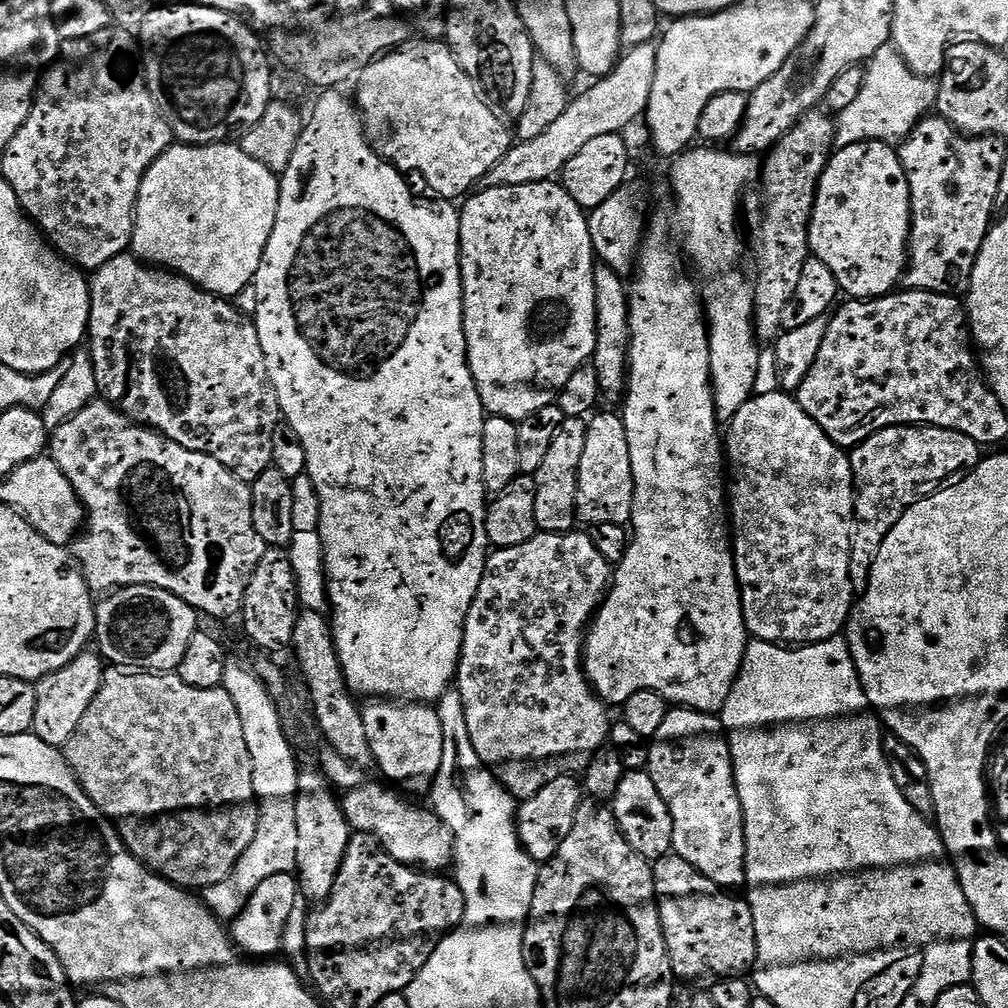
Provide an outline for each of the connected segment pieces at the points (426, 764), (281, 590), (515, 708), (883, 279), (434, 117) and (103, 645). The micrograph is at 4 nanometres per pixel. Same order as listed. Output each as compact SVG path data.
M380 698L365 703L362 711L366 742L370 746L375 771L380 771L389 785L397 784L392 786L401 793L431 793L432 783L436 781L442 766L442 722L439 711L419 702L385 702Z
M265 547L262 558L254 570L254 574L248 583L248 589L244 595L244 606L242 617L244 616L244 632L248 635L248 640L256 648L261 648L261 653L280 652L289 647L294 636L294 626L298 615L298 597L296 594L296 575L290 566L290 558L283 548Z
M573 530L570 532L542 532L537 531L522 546L495 549L489 555L482 582L478 586L478 594L474 594L474 602L470 606L470 614L466 614L464 623L464 641L460 651L460 666L456 669L455 687L462 698L462 710L466 710L466 726L470 729L470 742L474 742L474 750L478 750L478 758L496 775L496 781L506 791L515 796L517 801L523 802L538 794L542 786L554 782L559 776L570 776L583 773L592 761L592 755L605 747L610 736L609 709L603 700L592 691L584 674L582 657L584 654L584 638L592 623L592 617L600 610L604 603L608 589L614 575L613 565L598 554L594 542L590 542L587 531Z
M863 140L833 151L816 191L808 247L815 259L830 266L841 293L854 300L889 295L901 283L908 267L908 238L912 235L912 203L906 170L899 151L882 140Z
M436 38L424 39L428 40L422 41L421 44L408 42L399 50L389 51L387 54L381 55L379 58L373 60L370 65L364 68L355 81L355 84L357 84L354 103L359 111L360 120L364 123L364 130L368 138L368 143L379 152L380 157L383 160L387 160L389 164L393 164L394 167L399 168L400 171L405 174L417 172L417 174L436 191L435 195L437 197L452 202L457 199L455 196L460 196L459 198L467 197L469 193L477 187L477 184L489 170L491 170L491 168L511 150L514 143L514 132L510 127L509 121L482 95L477 81L464 73L462 66L456 60L456 55L452 53L452 49L448 47L447 43L441 42Z
M150 586L118 588L101 600L96 604L94 644L109 665L120 670L175 673L198 630L195 608L166 590Z

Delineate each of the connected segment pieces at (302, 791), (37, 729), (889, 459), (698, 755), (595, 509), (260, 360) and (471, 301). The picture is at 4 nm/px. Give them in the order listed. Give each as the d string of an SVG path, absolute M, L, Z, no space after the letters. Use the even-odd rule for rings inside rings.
M301 771L296 793L296 817L298 854L295 875L298 877L298 892L303 899L305 896L308 900L316 900L312 902L323 902L328 899L330 890L334 890L334 878L338 878L338 870L344 861L350 829L333 789L319 771Z
M85 650L78 658L62 666L62 670L54 670L35 681L38 706L34 706L34 735L42 738L42 742L46 742L52 748L63 749L64 745L70 742L74 730L78 730L82 714L90 710L90 702L94 702L94 694L98 694L102 686L105 671L105 661L95 651Z
M901 426L883 428L866 438L851 449L850 459L856 490L856 520L859 521L852 533L850 578L853 593L862 597L868 589L878 550L898 518L902 518L907 508L932 495L945 482L975 468L982 459L982 448L974 442L974 438L949 428Z
M673 707L666 714L666 722L656 736L651 737L648 749L647 774L658 786L662 802L670 810L672 819L672 852L680 856L694 870L698 870L710 882L725 890L740 890L745 887L746 838L742 802L736 789L736 775L732 769L732 751L723 724L713 713L696 712L692 708Z
M597 411L588 420L586 451L578 470L576 515L584 526L610 522L627 525L634 506L634 474L630 466L630 442L626 442L623 415Z
M131 254L110 258L90 276L90 291L92 305L88 315L88 331L86 333L86 351L92 357L96 386L103 399L117 405L128 419L136 424L143 424L154 432L161 432L168 440L178 442L178 446L186 446L186 450L205 452L212 456L222 466L229 468L234 475L245 482L258 478L267 468L272 467L272 451L274 450L274 426L282 423L282 413L278 394L270 382L270 374L266 370L266 354L262 354L262 342L258 338L255 319L251 315L240 311L231 299L215 296L203 288L187 280L171 270L161 270L156 266L149 266Z
M543 180L542 182L530 182L520 186L498 186L497 188L484 188L471 193L463 201L462 207L459 209L460 214L460 278L464 282L464 333L466 334L466 346L468 347L468 365L472 371L472 377L476 383L478 390L478 398L482 398L482 406L485 413L501 416L507 420L519 421L526 418L530 414L534 414L534 410L542 410L542 406L553 403L557 399L561 388L566 386L566 382L570 382L570 374L574 374L574 370L578 370L583 364L591 361L594 354L594 346L596 345L596 307L594 306L594 270L598 263L596 259L596 251L592 249L592 239L590 238L590 230L588 229L588 217L585 209L578 206L578 202L574 202L574 198L570 198L570 194L566 194L563 183L553 182L552 180Z

